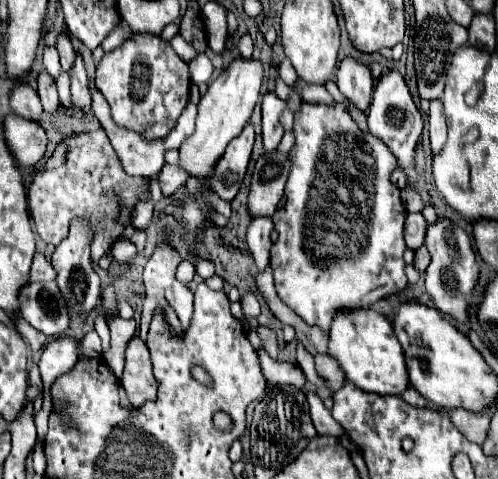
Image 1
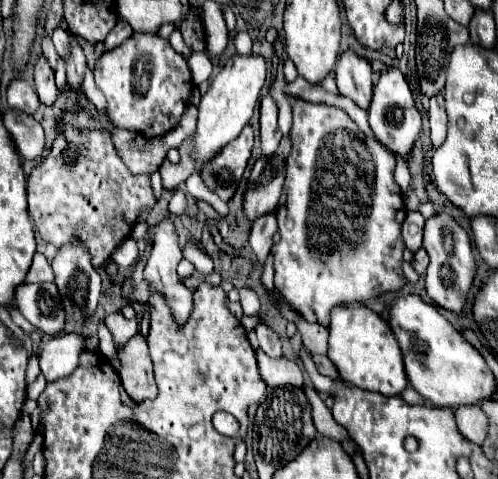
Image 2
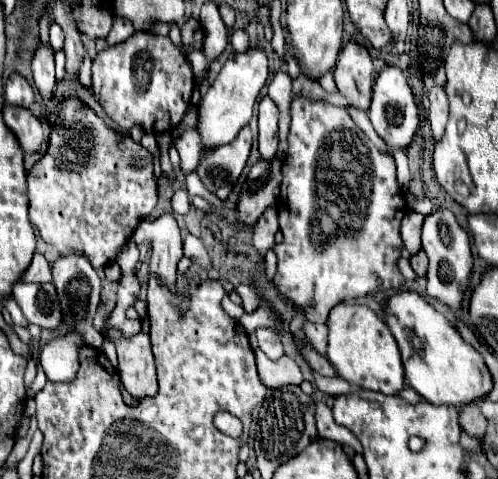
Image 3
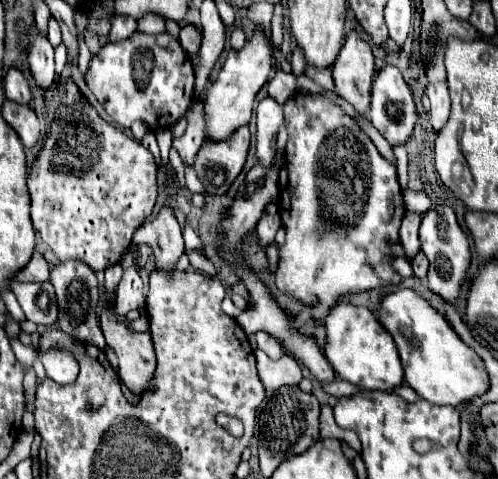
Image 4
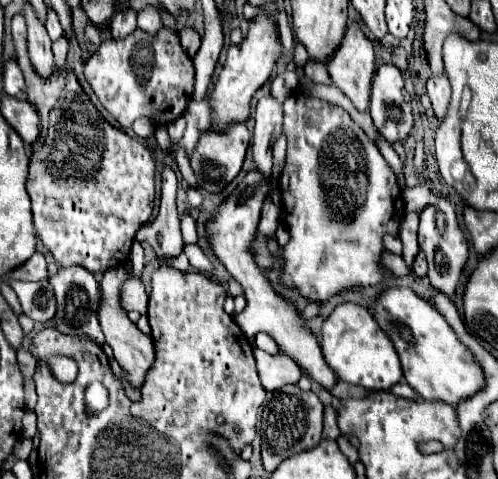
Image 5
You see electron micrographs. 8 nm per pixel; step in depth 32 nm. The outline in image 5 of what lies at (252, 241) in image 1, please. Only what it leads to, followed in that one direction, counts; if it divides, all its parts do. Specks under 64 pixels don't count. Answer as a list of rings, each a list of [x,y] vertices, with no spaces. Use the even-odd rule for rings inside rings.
[[[266,200],[264,208],[262,208],[262,218],[260,218],[260,224],[258,224],[258,232],[266,238],[272,238],[278,224],[280,224],[280,208],[274,206],[272,200]]]

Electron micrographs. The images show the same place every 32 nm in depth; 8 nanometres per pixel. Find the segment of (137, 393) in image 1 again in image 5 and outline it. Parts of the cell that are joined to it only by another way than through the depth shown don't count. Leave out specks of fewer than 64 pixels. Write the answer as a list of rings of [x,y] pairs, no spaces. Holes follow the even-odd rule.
[[[122,266],[106,270],[102,278],[102,304],[98,310],[98,320],[102,326],[102,332],[106,336],[106,344],[114,350],[114,358],[120,364],[126,382],[130,382],[134,388],[142,388],[148,370],[154,364],[154,344],[148,334],[142,334],[134,322],[128,320],[128,314],[120,308],[120,286],[126,278],[126,272]]]

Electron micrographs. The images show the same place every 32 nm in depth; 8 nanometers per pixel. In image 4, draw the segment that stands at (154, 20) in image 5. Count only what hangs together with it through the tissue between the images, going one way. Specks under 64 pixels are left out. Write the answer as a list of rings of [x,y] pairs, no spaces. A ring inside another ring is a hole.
[[[148,14],[138,22],[138,30],[148,32],[148,34],[162,34],[162,32],[166,32],[166,26],[164,26],[164,20],[160,16]]]

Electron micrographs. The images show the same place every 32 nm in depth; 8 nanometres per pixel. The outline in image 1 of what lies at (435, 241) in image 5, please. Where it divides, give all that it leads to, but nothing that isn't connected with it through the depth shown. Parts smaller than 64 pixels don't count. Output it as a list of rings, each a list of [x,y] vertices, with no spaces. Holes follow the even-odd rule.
[[[442,218],[436,224],[428,226],[426,246],[432,254],[432,260],[424,272],[426,274],[426,290],[434,302],[434,308],[440,310],[442,314],[454,318],[456,322],[466,324],[468,312],[472,308],[470,298],[472,298],[474,286],[478,282],[478,274],[480,274],[468,234],[460,226],[454,226],[450,220]]]

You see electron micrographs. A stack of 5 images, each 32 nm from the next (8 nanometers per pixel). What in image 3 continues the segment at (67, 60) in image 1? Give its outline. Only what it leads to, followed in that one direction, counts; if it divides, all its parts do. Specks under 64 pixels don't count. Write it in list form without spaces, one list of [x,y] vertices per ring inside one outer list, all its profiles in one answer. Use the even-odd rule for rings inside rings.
[[[58,24],[50,26],[50,44],[54,50],[64,50],[64,32]]]

